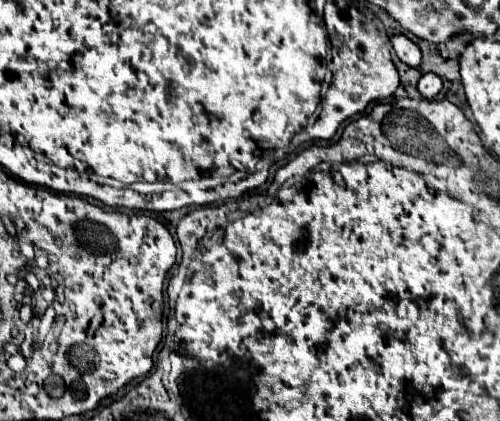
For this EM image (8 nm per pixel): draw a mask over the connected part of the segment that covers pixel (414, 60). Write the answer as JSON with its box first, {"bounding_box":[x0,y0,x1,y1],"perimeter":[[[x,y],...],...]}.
{"bounding_box":[390,35,422,67],"perimeter":[[[392,35],[390,41],[392,41],[392,47],[402,63],[406,63],[410,67],[420,67],[422,53],[414,41],[410,41],[406,35]]]}

